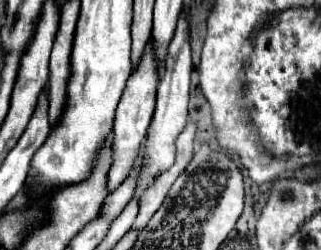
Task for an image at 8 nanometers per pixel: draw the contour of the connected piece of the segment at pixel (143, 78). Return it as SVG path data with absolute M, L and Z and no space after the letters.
M147 42L147 50L143 50L143 60L139 60L139 66L133 68L131 78L127 78L127 86L123 90L123 98L119 100L119 110L115 112L115 126L113 126L113 152L115 152L115 162L109 170L109 192L115 190L119 186L119 182L123 182L123 178L127 176L131 162L135 158L137 148L141 146L145 134L147 134L147 126L151 124L151 114L155 110L155 92L157 92L157 82L159 82L159 74L157 74L157 58L155 58L155 50L153 50L153 42Z

